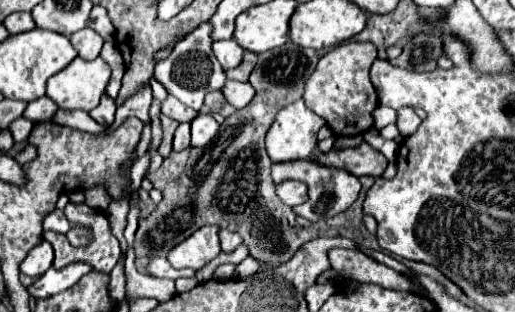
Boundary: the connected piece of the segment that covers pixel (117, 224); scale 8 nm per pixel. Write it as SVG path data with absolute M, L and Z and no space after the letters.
M126 198L124 202L110 202L110 206L106 208L106 218L110 220L110 230L112 234L120 240L120 246L122 246L122 252L126 255L126 238L124 238L124 228L126 228L126 216L128 216L128 206L130 198Z

